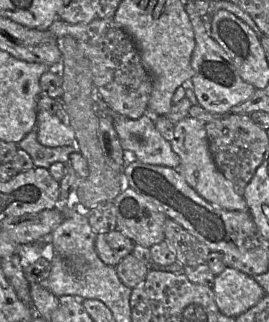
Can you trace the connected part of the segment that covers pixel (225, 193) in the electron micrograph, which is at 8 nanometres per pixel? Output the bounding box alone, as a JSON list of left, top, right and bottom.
[169,117,248,211]

